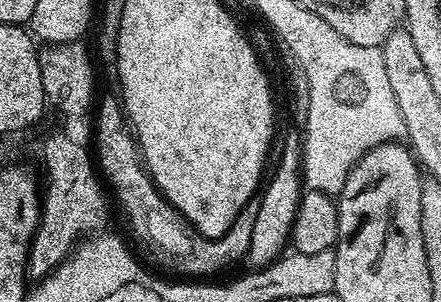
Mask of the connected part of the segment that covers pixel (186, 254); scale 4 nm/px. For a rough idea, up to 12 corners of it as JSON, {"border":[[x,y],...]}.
{"border":[[99,100],[97,168],[135,243],[172,275],[206,279],[247,258],[258,195],[220,247],[152,191],[121,100]]}

